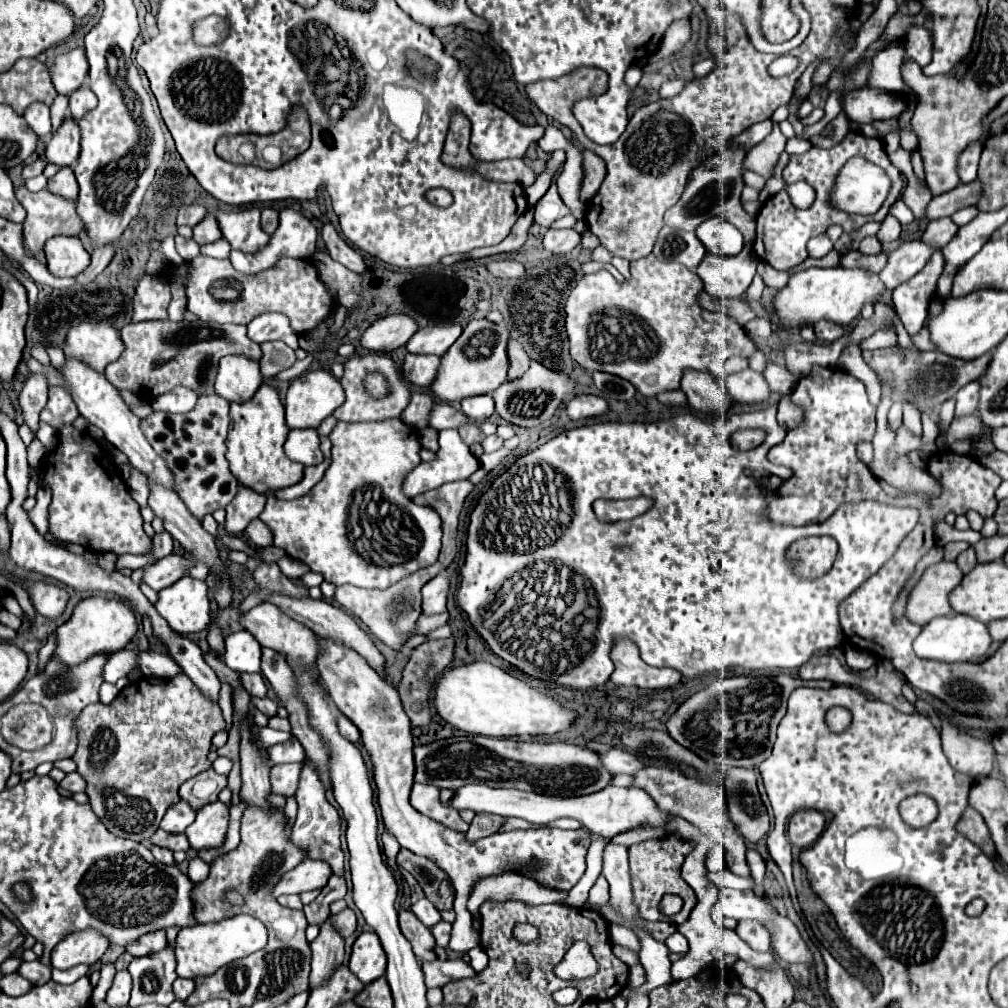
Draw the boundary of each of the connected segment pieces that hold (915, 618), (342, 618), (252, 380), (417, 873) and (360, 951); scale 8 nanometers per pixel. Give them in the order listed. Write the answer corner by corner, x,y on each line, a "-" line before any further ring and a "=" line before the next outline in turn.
941,560
929,566
915,588
909,592
905,618
917,626
925,626
937,616
953,614
949,604
949,592
961,582
963,572
955,562
=
273,594
273,596
269,596
269,602
271,602
271,604
277,604
287,616
291,616
291,618
295,618
297,622
301,622
301,624
305,624
307,628
311,628
317,636
329,638
329,640
333,640
333,642
337,642
337,644
341,644
341,646
349,646
349,648
355,650
357,654
363,654
363,656
367,658
369,666
371,666
381,678
385,678
385,680
389,678
387,668
385,668
385,658
383,658
383,654
377,650
375,642
373,642
373,640
367,636
367,632
361,630
359,624
357,624
347,612
343,612
341,608
337,608
337,606
325,602
325,600
311,600
311,598
301,598
301,600
297,600
297,598
289,598
289,596
283,596
283,594
=
225,356
221,358
215,392
227,402
247,402
259,390
263,382
259,364
245,356
=
401,848
397,862
399,862
399,866
403,866
405,870
409,870
415,876
415,880
423,888
427,900
431,900
439,910
453,908
453,900
455,900
453,886
451,886
447,874
443,870
437,870
437,866
433,866
431,860
421,858
421,856
411,854
409,850
=
363,932
353,944
353,952
349,960
351,972
363,984
371,984
373,980
385,974
385,966
387,966
387,958
377,934

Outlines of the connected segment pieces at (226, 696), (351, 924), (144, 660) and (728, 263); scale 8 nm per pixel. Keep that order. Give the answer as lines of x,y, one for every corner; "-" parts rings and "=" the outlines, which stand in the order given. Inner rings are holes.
221,682
218,703
222,710
223,718
225,718
225,732
229,732
229,730
231,730
231,726
233,726
233,709
231,704
230,688
227,684
223,684
223,682
=
345,908
343,912
335,914
335,916
333,916
333,926
341,932
341,936
343,936
343,938
351,936
351,934
355,932
355,928
357,928
357,918
355,918
355,912
353,912
351,908
=
147,650
139,654
139,668
145,676
155,676
155,678
173,678
183,672
177,666
177,662
171,658
171,654
163,654
155,650
=
745,246
737,256
717,256
705,254
697,274
705,284
705,292
721,300
741,298
749,288
759,258
753,254
751,246

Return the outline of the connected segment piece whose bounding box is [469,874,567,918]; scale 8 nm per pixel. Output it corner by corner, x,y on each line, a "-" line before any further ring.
501,874
489,876
477,882
471,898
469,898
469,912
473,918
479,916
479,908
483,902
523,902
523,904
551,904
559,903
567,896
567,892
557,892
553,888
539,886
535,880
529,880
519,874

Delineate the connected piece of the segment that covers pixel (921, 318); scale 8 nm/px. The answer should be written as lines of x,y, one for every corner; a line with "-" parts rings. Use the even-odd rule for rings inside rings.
937,250
919,274
915,274
909,282
893,290
893,306
911,336
917,334
923,328
923,322
927,320
929,294
935,290
943,266
945,256

